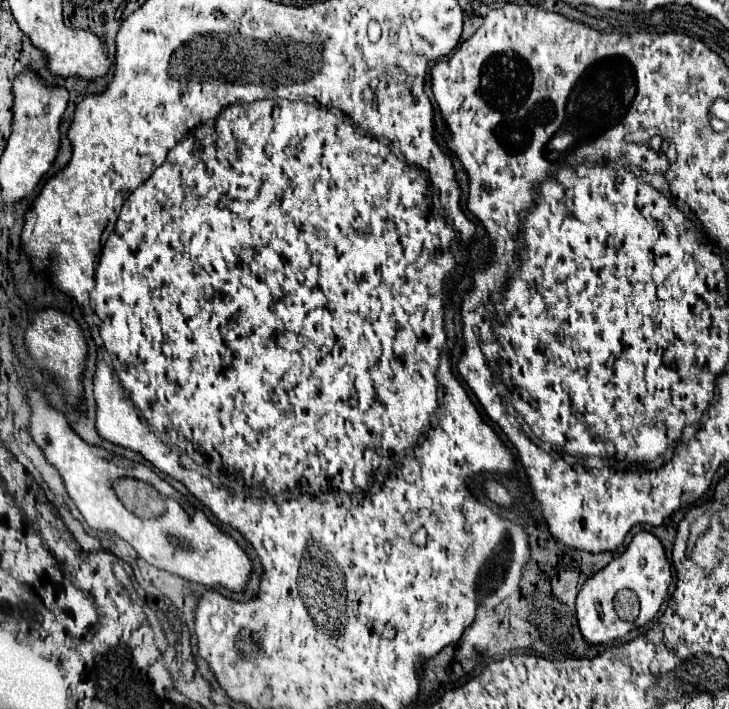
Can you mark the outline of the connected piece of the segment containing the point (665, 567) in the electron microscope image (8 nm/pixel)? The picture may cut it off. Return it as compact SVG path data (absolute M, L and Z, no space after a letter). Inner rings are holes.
M638 531L628 543L626 551L620 553L602 571L586 579L582 589L576 595L576 621L578 621L584 641L586 643L612 643L612 641L626 637L632 629L648 623L656 615L664 599L668 597L668 587L672 581L670 571L672 571L672 565L664 553L662 543L652 533ZM624 587L636 591L636 595L640 597L640 615L636 617L634 623L628 623L616 617L616 611L612 605L614 595Z

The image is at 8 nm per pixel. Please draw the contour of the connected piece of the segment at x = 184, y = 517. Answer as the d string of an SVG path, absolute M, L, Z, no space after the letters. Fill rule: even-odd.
M24 379L24 383L28 387L28 401L32 405L30 433L36 441L36 445L40 445L42 451L46 453L48 463L52 463L58 469L58 473L62 475L68 495L74 499L84 521L92 529L118 533L118 537L128 541L144 561L148 561L150 565L154 565L158 569L174 573L186 581L200 583L204 587L220 585L232 593L242 593L246 589L246 583L254 569L252 559L226 531L216 527L200 509L196 509L192 505L184 505L178 491L172 485L168 485L164 479L160 479L150 467L130 461L130 459L124 459L124 457L118 457L118 455L112 455L110 451L106 451L102 447L84 443L68 427L66 417L46 405L44 397L34 389L32 381ZM122 477L146 481L154 489L158 489L168 505L166 515L162 515L158 519L140 519L134 513L130 513L122 505L122 501L116 497L116 491L114 491L114 483ZM168 535L184 537L188 547L176 547L174 543L170 543Z

